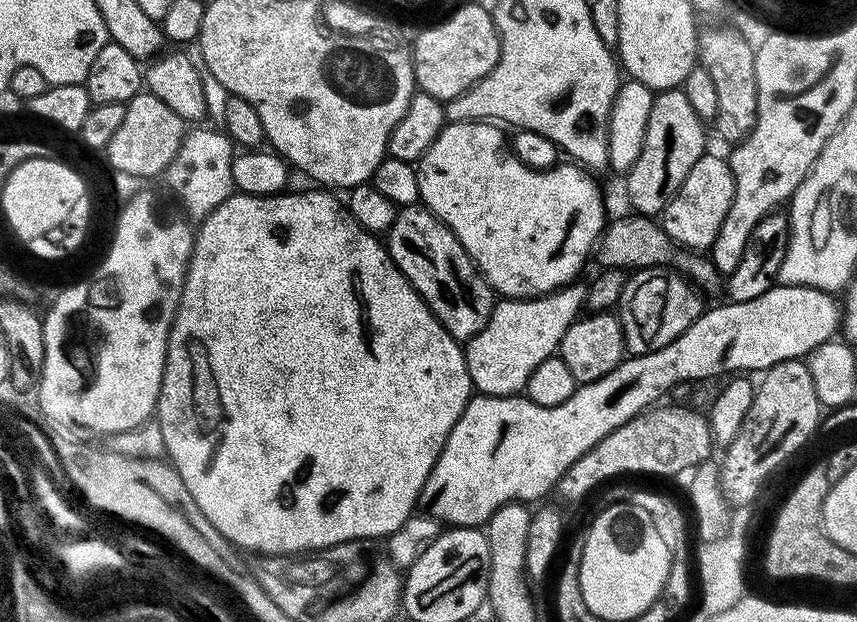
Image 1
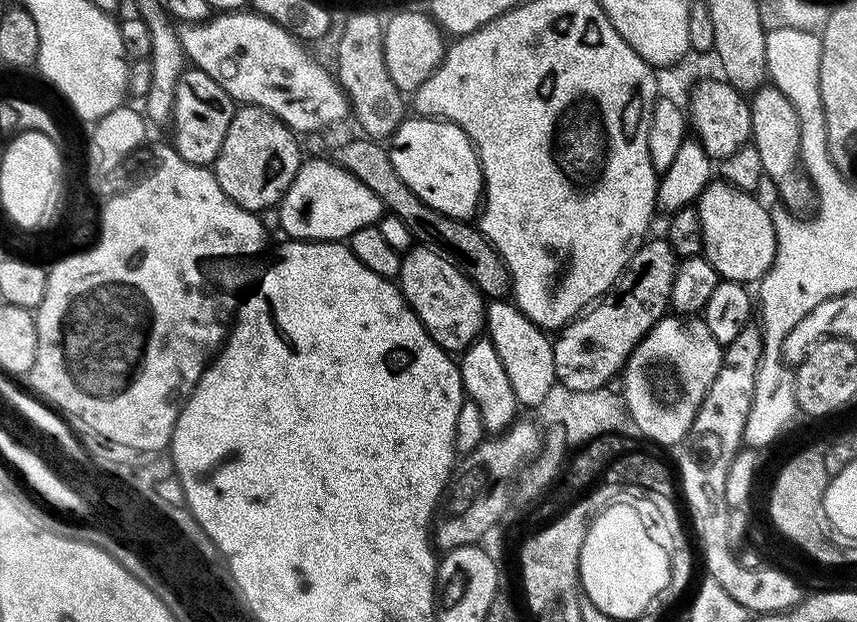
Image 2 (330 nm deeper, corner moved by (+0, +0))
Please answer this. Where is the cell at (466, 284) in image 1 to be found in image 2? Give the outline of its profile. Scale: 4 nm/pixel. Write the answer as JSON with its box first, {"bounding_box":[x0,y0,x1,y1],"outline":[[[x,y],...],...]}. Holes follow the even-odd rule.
{"bounding_box":[398,246,486,354],"outline":[[[413,246],[409,252],[403,253],[400,262],[400,274],[398,287],[408,300],[408,305],[418,314],[418,318],[424,323],[424,328],[449,354],[459,354],[469,348],[473,342],[485,331],[486,328],[486,297],[479,292],[470,278],[462,274],[442,254],[434,254],[434,250]]]}

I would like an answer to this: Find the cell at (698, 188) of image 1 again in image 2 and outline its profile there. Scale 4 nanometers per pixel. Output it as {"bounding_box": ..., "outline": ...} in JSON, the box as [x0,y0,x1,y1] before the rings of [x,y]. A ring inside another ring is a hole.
{"bounding_box":[694,178,776,286],"outline":[[[716,178],[704,187],[700,199],[694,205],[698,218],[702,218],[702,255],[710,262],[710,266],[714,266],[720,280],[752,286],[768,273],[774,262],[776,231],[772,221],[773,213],[764,209],[758,197]]]}

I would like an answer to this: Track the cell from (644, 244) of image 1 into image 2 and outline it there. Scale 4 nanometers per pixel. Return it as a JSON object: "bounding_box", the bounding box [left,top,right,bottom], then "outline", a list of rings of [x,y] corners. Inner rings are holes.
{"bounding_box":[334,138,510,298],"outline":[[[359,138],[360,140],[348,140],[334,154],[334,161],[340,167],[344,167],[359,182],[368,186],[381,200],[387,211],[393,212],[402,222],[406,222],[413,241],[419,247],[434,250],[434,254],[442,254],[466,278],[474,282],[479,292],[483,292],[488,298],[504,298],[509,295],[510,281],[508,279],[508,267],[504,259],[498,254],[495,246],[485,238],[483,232],[475,223],[466,220],[455,220],[422,202],[402,178],[398,178],[398,170],[394,170],[394,162],[388,157],[388,148],[381,141],[371,138]]]}

